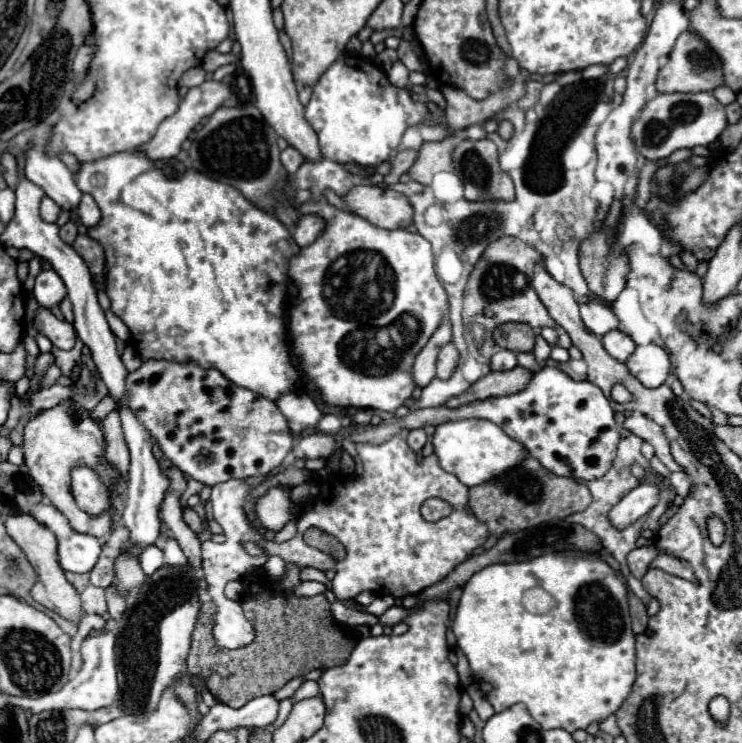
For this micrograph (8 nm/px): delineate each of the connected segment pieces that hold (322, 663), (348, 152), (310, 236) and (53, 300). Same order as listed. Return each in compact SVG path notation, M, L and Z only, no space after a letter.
M286 564L284 576L276 582L272 580L272 592L260 590L258 594L246 596L242 600L244 616L256 630L252 644L238 650L212 650L210 656L190 656L188 670L198 676L206 674L208 690L224 704L232 708L244 706L248 700L278 692L288 680L308 674L316 668L340 666L352 654L358 636L350 634L334 624L330 614L330 602L326 596L302 598L294 594L300 580L300 566Z
M344 54L338 58L316 82L312 88L312 98L306 106L306 120L308 124L316 130L320 148L324 158L342 162L342 164L362 164L362 166L378 166L380 162L388 160L390 152L398 148L402 134L416 124L434 124L438 118L434 119L432 112L426 108L424 102L412 100L410 92L406 88L396 88L390 84L388 76L384 70L378 66L370 64L364 58L358 58L352 54Z
M306 214L306 216L302 216L300 224L292 230L292 236L294 236L298 246L308 246L308 244L312 244L320 236L324 226L326 226L326 220L322 216Z
M48 268L48 270L40 270L32 292L40 306L52 308L52 306L60 304L60 300L66 296L66 286L64 286L62 278L52 268Z

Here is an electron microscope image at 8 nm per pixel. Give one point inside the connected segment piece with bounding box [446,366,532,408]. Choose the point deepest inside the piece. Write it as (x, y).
(496, 383)

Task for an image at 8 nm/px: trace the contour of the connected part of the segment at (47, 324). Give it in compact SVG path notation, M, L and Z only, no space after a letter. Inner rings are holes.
M38 308L36 318L34 318L34 326L40 334L44 334L56 348L62 350L72 350L74 340L76 340L76 332L74 326L66 320L60 320L56 314L52 314L52 310L48 308Z

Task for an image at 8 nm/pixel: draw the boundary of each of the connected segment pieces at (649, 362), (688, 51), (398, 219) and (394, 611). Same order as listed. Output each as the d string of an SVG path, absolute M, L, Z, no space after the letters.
M656 344L636 346L632 356L626 360L626 368L646 388L658 388L670 374L670 356Z
M690 30L680 34L668 64L658 72L658 80L656 80L656 88L658 92L710 92L718 86L722 86L724 82L720 82L720 60L708 50L706 42L700 42L700 38L696 38Z
M352 186L344 196L326 190L324 198L334 208L352 212L386 230L406 228L412 222L412 206L408 198L392 188Z
M392 606L392 608L386 610L384 616L380 616L380 622L382 622L382 624L388 624L388 626L394 626L394 624L402 622L402 620L406 618L406 614L408 614L406 608L402 608L402 606Z

